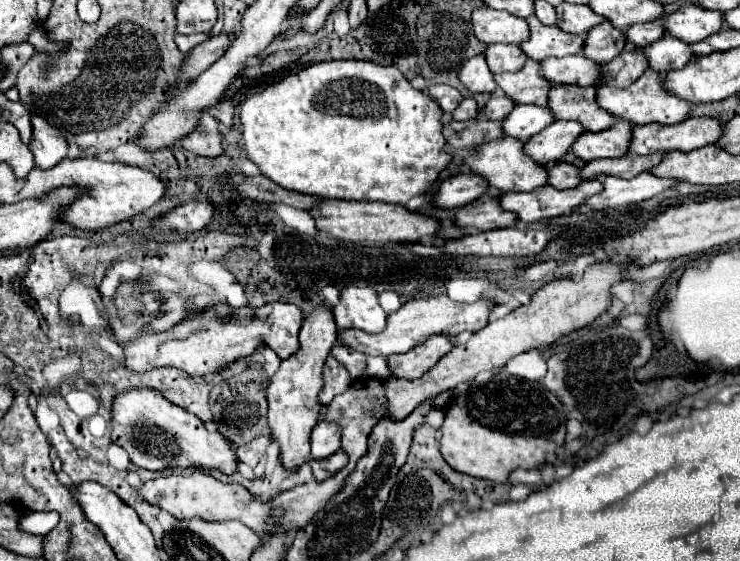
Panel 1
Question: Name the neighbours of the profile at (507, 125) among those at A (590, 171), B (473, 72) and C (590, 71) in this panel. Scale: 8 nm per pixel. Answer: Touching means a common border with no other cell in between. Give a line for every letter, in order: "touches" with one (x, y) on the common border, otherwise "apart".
A: apart
B: apart
C: apart

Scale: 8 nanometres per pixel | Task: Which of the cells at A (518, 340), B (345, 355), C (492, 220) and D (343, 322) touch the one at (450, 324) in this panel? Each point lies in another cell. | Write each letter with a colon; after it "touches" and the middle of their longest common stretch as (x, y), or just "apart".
A: touches (481, 328)
B: touches (352, 348)
C: apart
D: touches (368, 331)

